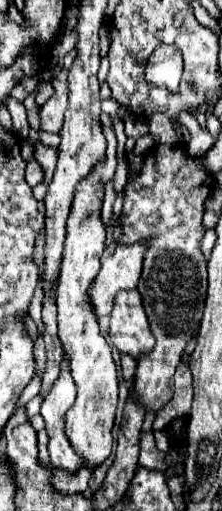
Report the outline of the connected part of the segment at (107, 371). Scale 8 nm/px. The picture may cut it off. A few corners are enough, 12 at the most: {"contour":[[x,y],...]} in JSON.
{"contour":[[107,162],[83,178],[57,286],[59,340],[77,400],[65,434],[85,466],[111,454],[119,394],[111,348],[89,306],[101,270]]}

